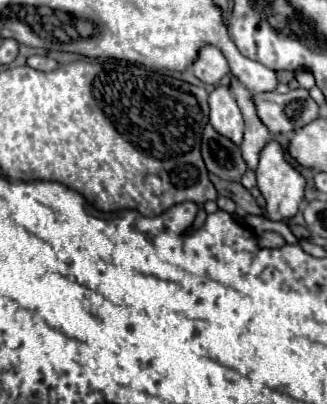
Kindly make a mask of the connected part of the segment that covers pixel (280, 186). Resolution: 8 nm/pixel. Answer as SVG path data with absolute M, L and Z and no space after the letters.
M270 142L260 152L260 164L256 168L258 188L266 198L266 216L270 220L288 222L296 216L304 198L304 176L284 160L278 142Z

